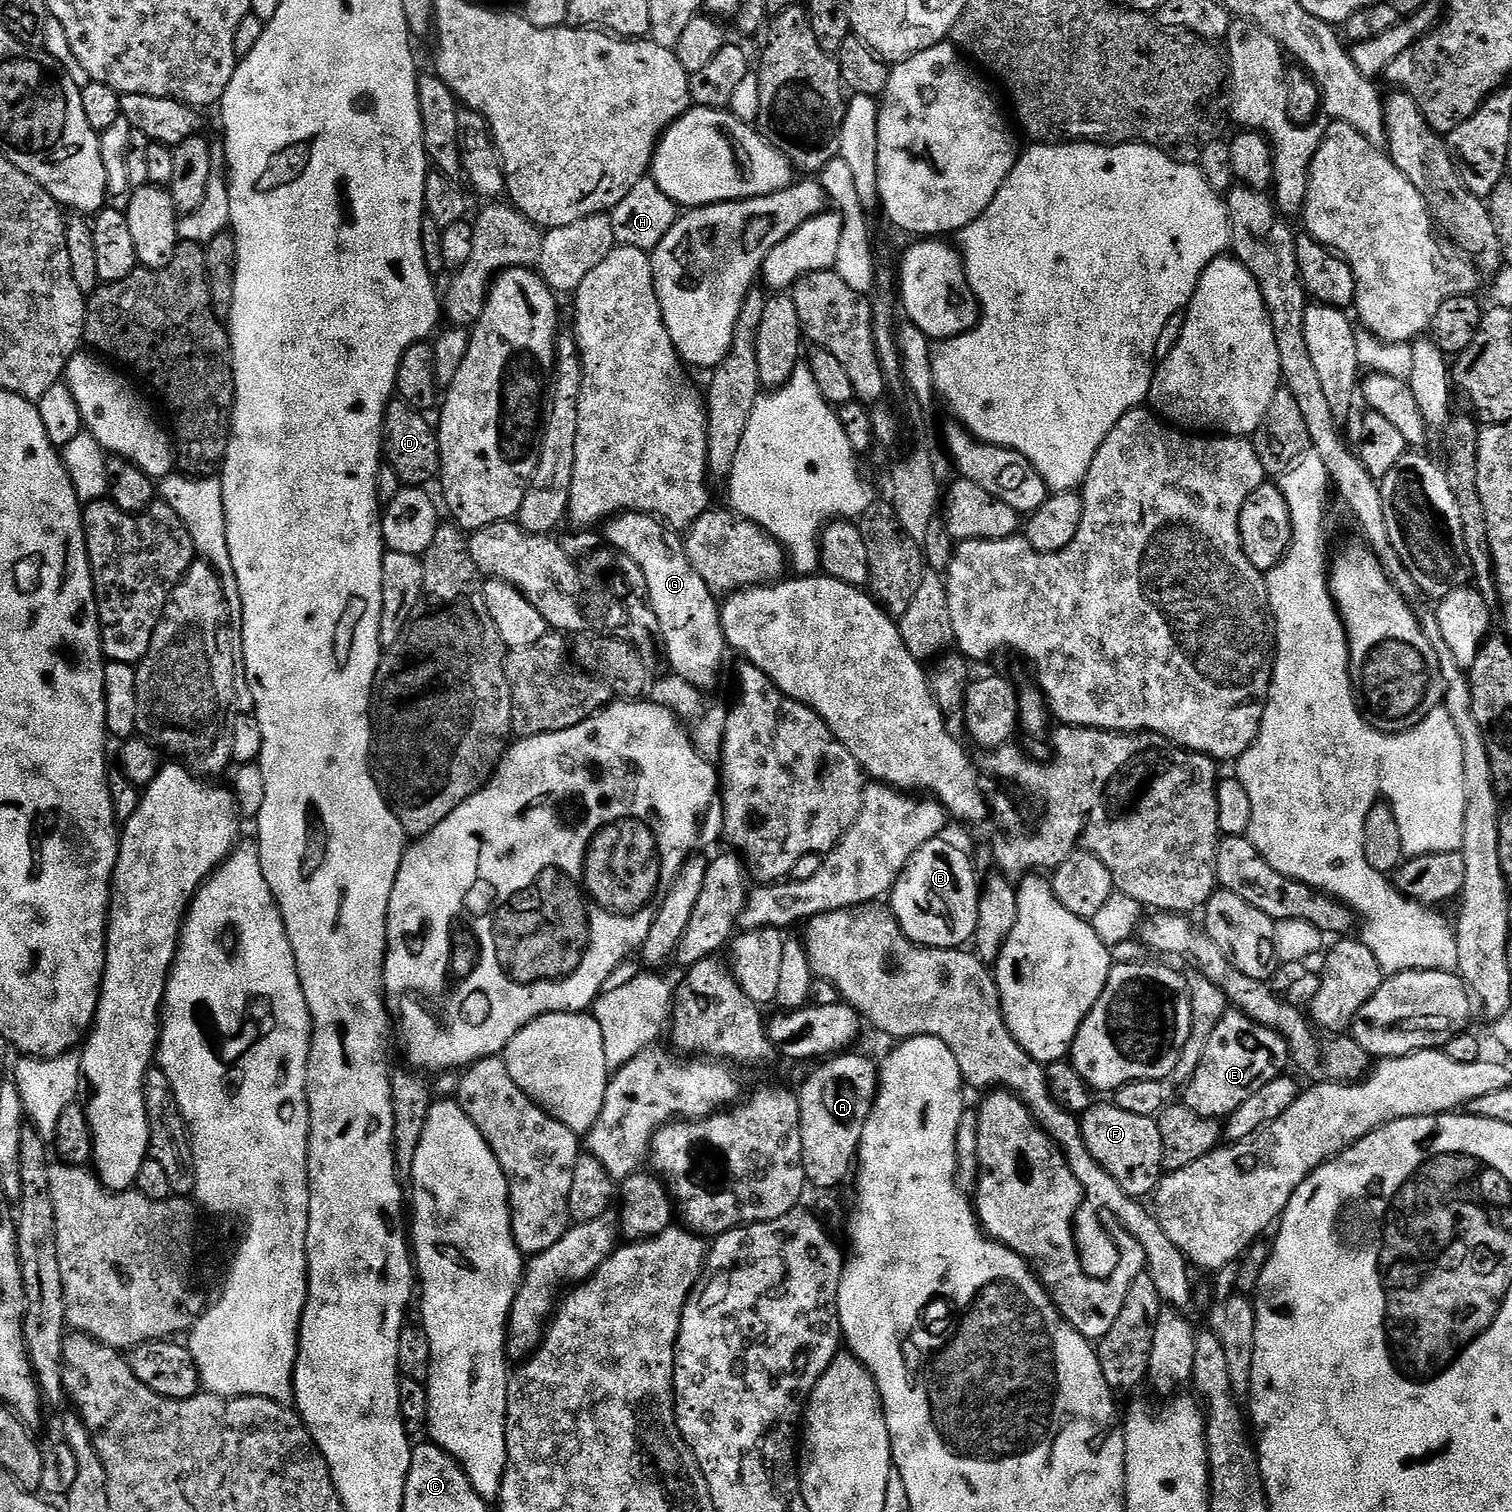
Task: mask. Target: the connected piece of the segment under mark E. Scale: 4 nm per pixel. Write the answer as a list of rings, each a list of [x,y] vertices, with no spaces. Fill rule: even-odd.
[[[1229,1010],[1222,1022],[1214,1026],[1214,1034],[1210,1034],[1210,1040],[1206,1042],[1198,1068],[1183,1085],[1182,1103],[1199,1116],[1211,1120],[1226,1118],[1238,1110],[1246,1098],[1262,1090],[1266,1082],[1274,1082],[1276,1076],[1285,1075],[1287,1068],[1284,1067],[1289,1067],[1289,1064],[1288,1044],[1279,1032],[1258,1023],[1242,1011]]]

